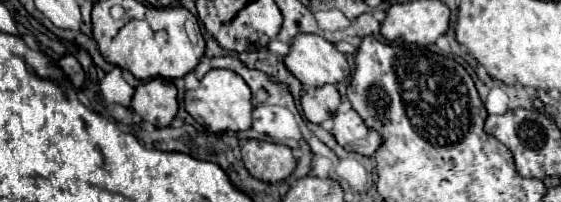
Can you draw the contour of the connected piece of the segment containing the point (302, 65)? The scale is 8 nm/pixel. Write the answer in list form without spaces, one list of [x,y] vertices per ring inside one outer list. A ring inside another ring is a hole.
[[[299,34],[299,38],[293,38],[285,66],[303,86],[337,84],[351,72],[345,54],[317,34]]]

